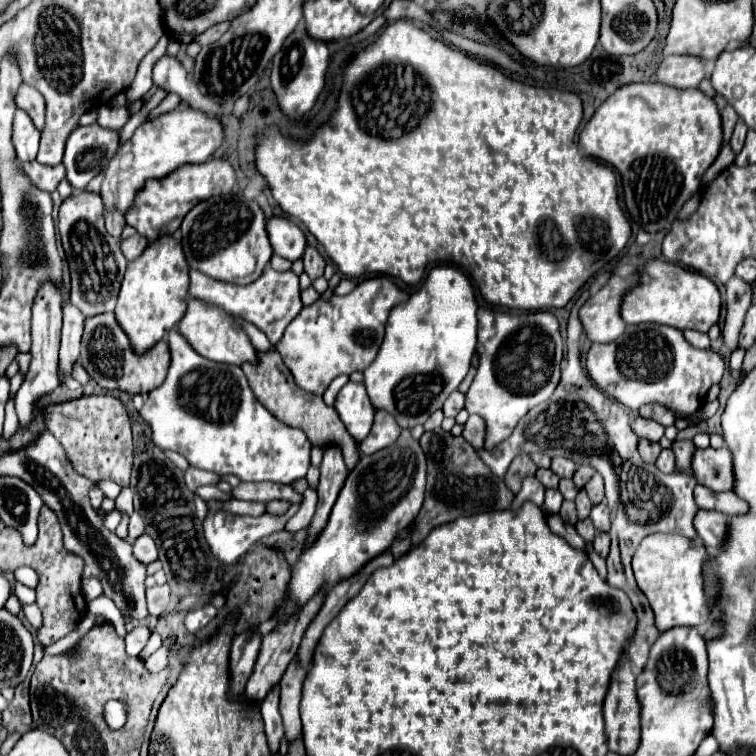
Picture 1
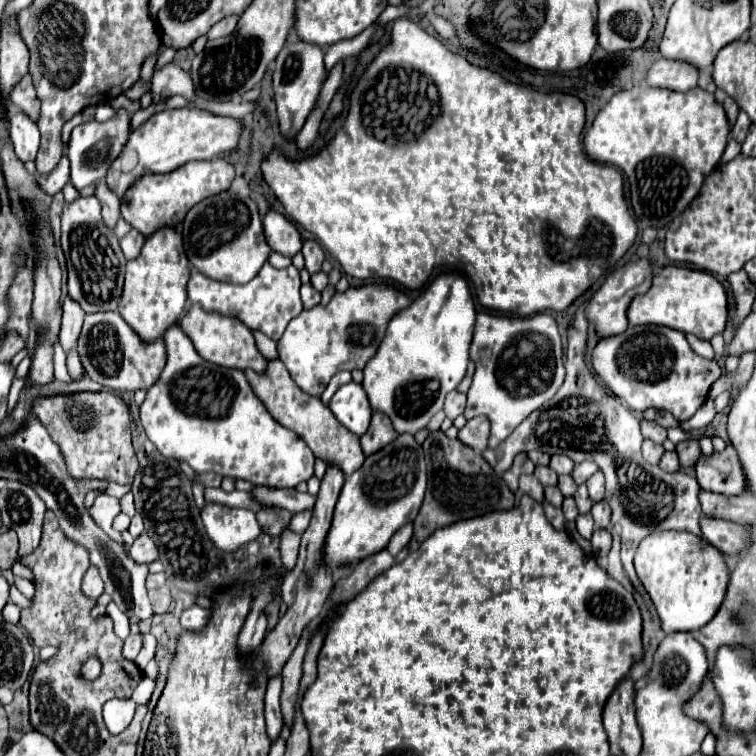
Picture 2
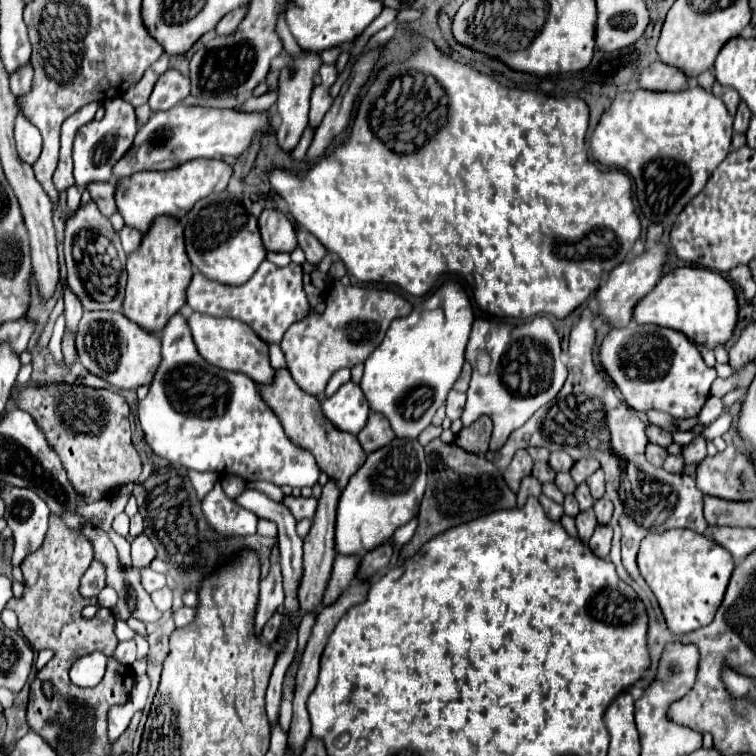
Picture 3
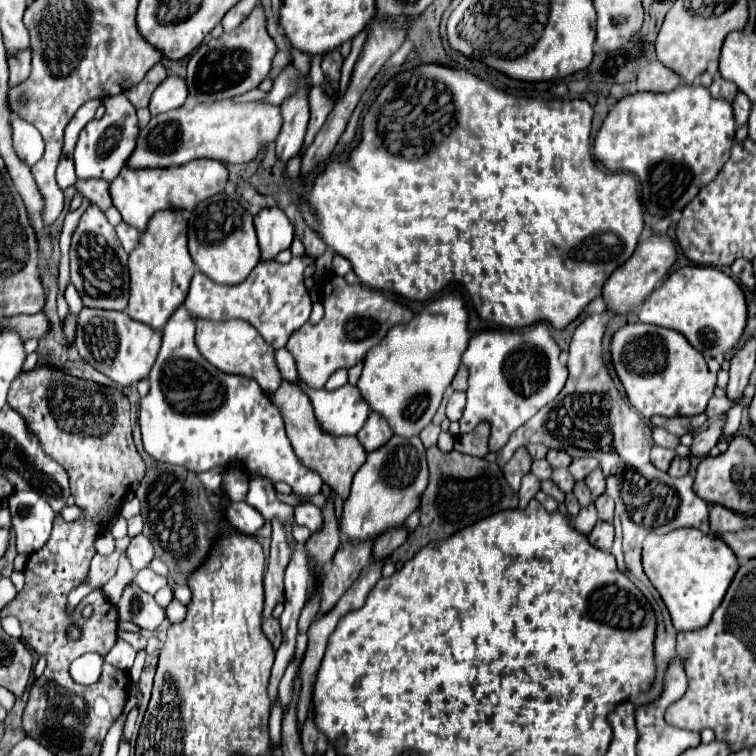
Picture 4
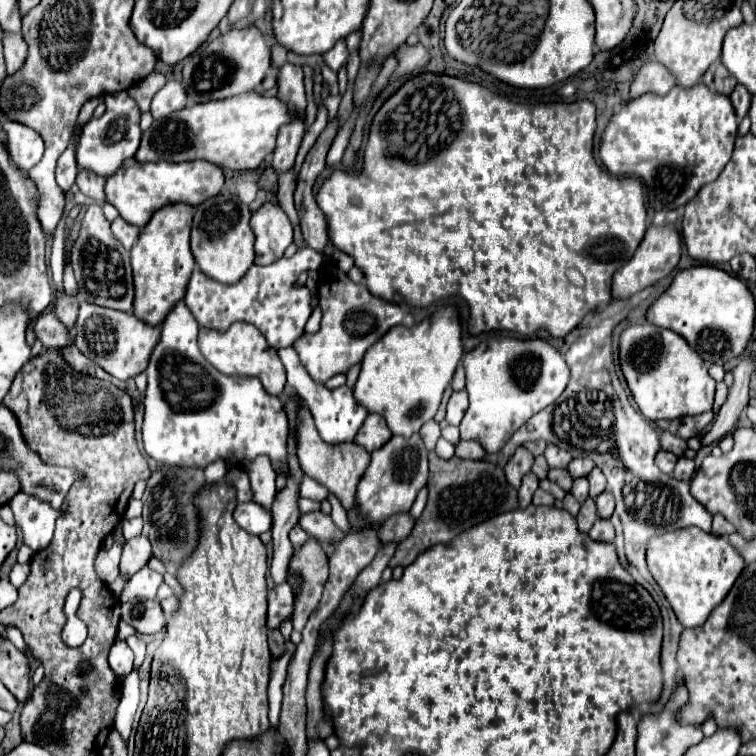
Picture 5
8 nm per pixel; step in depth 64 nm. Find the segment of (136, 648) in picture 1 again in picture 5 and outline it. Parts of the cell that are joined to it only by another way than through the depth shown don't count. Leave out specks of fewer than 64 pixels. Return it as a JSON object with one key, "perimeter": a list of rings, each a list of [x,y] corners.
{"perimeter":[[[116,640],[108,656],[110,668],[118,674],[118,678],[126,678],[132,672],[132,662],[134,662],[134,652],[126,644],[126,640]]]}

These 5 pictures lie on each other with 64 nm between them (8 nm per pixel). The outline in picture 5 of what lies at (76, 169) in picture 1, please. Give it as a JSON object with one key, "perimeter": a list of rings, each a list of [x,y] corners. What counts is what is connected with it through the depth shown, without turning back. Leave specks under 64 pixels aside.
{"perimeter":[[[128,92],[106,94],[104,104],[106,104],[106,112],[100,118],[92,118],[82,128],[78,148],[76,148],[76,162],[80,170],[88,170],[98,176],[110,178],[124,164],[124,160],[136,154],[142,130],[140,130],[140,108],[128,96]]]}

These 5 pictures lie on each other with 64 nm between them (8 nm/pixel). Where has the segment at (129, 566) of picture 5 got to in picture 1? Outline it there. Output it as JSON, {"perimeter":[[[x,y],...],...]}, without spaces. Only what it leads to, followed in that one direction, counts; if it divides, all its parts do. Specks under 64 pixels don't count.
{"perimeter":[[[142,534],[140,538],[134,540],[134,556],[142,562],[142,564],[150,564],[158,558],[158,548],[154,544],[154,540],[148,534]]]}

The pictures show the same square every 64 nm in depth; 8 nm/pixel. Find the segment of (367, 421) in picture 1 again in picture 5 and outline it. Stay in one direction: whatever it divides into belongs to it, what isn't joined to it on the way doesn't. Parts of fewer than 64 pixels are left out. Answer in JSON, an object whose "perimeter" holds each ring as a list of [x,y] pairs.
{"perimeter":[[[280,348],[278,356],[280,356],[280,360],[282,360],[284,368],[286,368],[288,384],[298,392],[300,398],[306,400],[306,404],[308,404],[308,408],[310,408],[310,412],[314,416],[316,428],[318,428],[318,432],[322,436],[322,440],[324,442],[332,442],[332,444],[354,440],[354,436],[360,430],[360,426],[364,424],[368,412],[364,412],[362,404],[356,402],[352,388],[343,385],[340,388],[334,388],[334,390],[328,390],[322,384],[314,384],[312,378],[308,376],[308,372],[304,372],[304,368],[300,368],[300,360],[298,360],[298,356],[296,356],[296,352],[292,348]]]}

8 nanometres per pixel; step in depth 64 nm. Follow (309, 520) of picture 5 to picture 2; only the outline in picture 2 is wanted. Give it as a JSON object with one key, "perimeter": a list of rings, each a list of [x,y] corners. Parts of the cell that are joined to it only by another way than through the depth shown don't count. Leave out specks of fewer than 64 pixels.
{"perimeter":[[[256,486],[254,490],[250,490],[250,496],[258,502],[258,504],[268,504],[268,506],[280,506],[290,510],[292,514],[312,508],[314,506],[314,496],[298,492],[296,488],[274,488],[274,486]]]}

